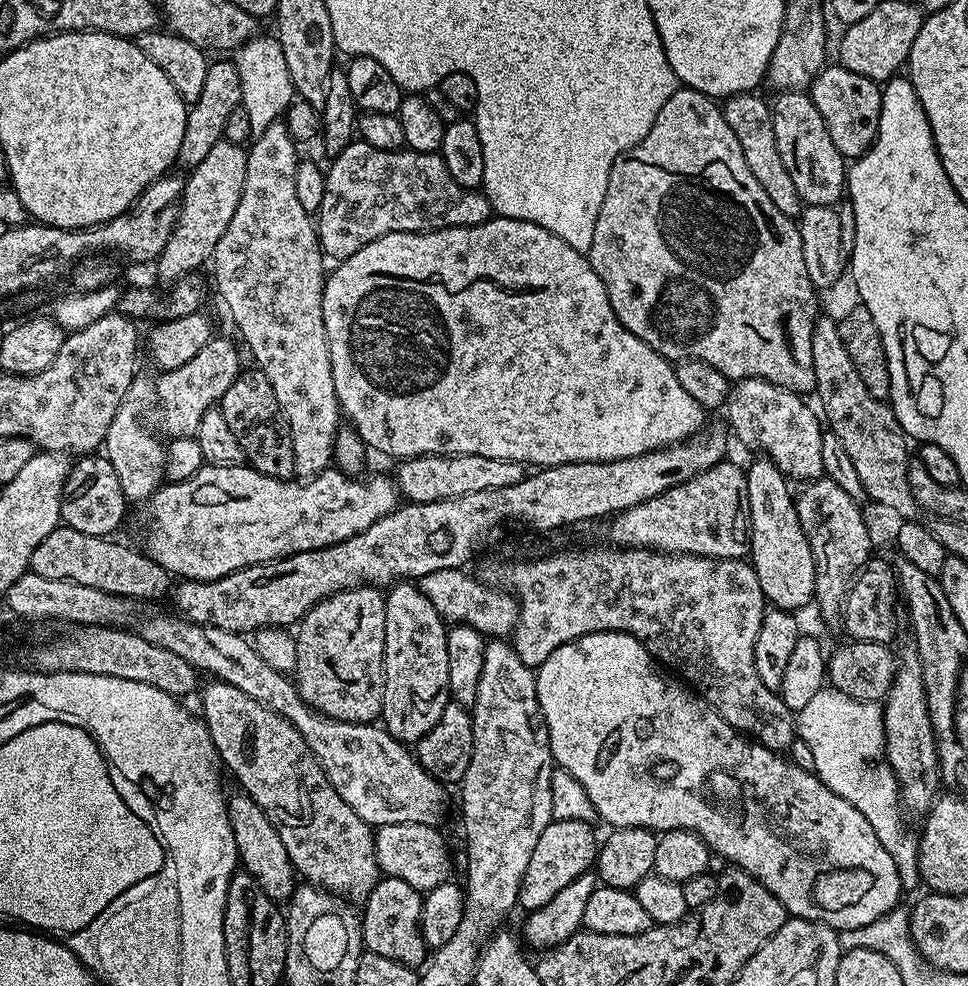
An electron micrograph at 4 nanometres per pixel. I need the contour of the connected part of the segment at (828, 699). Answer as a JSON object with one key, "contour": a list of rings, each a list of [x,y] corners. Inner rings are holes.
{"contour":[[[825,686],[796,713],[794,723],[797,737],[806,742],[813,753],[815,773],[820,781],[849,801],[874,827],[875,836],[898,867],[901,887],[905,891],[918,888],[919,845],[906,838],[902,824],[899,784],[885,754],[883,705],[879,701],[854,699],[834,687]]]}

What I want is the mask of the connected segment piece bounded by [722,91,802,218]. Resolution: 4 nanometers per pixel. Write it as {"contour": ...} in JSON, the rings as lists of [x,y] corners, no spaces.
{"contour":[[[755,91],[739,92],[723,101],[724,117],[730,130],[734,130],[734,138],[738,138],[738,146],[742,146],[742,158],[746,158],[746,166],[750,166],[750,174],[758,181],[758,186],[766,190],[770,202],[782,210],[782,214],[796,218],[802,211],[802,201],[794,182],[790,178],[790,170],[786,170],[786,162],[782,162],[782,154],[778,154],[778,141],[774,139],[774,118],[772,105],[766,99],[756,96]]]}

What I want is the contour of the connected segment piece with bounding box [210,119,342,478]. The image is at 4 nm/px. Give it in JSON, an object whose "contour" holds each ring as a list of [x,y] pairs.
{"contour":[[[283,119],[266,126],[266,130],[262,130],[251,141],[247,149],[246,186],[242,190],[238,210],[234,210],[234,218],[230,218],[226,234],[222,234],[214,250],[210,268],[216,271],[216,288],[244,339],[243,347],[252,351],[256,359],[255,367],[266,374],[274,390],[274,398],[278,398],[278,406],[284,411],[292,439],[293,473],[300,478],[311,478],[333,463],[332,447],[342,413],[334,390],[330,350],[322,322],[326,257],[320,246],[318,228],[313,217],[302,210],[298,202],[298,189],[294,187],[294,170],[298,163],[296,151],[298,145],[290,138]]]}

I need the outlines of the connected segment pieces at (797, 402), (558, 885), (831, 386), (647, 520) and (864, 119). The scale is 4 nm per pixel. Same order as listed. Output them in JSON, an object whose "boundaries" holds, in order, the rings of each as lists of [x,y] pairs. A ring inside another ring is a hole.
{"boundaries":[[[[758,378],[735,381],[731,385],[726,405],[729,424],[727,427],[731,435],[735,439],[737,436],[746,447],[764,448],[763,455],[772,460],[785,476],[793,481],[811,482],[824,476],[822,466],[824,432],[817,409],[815,407],[812,409],[804,400],[807,399],[799,392],[791,392],[782,386]]],[[[553,820],[542,830],[542,838],[538,838],[538,843],[534,846],[534,855],[530,858],[530,863],[526,866],[526,874],[522,878],[520,887],[519,907],[528,912],[538,910],[554,898],[554,894],[559,894],[561,890],[566,890],[574,878],[578,878],[582,873],[589,871],[595,865],[596,853],[598,851],[598,836],[592,833],[593,825],[586,820]]],[[[824,314],[817,315],[810,350],[814,354],[814,378],[816,379],[814,396],[820,399],[819,407],[822,409],[822,416],[827,427],[838,438],[838,442],[842,442],[846,454],[850,454],[850,462],[854,462],[854,470],[858,470],[858,478],[862,478],[865,497],[869,501],[872,499],[874,503],[881,504],[882,507],[904,516],[900,518],[905,521],[915,521],[918,509],[914,502],[914,494],[910,494],[910,482],[908,481],[909,437],[905,436],[891,403],[876,400],[874,394],[866,390],[858,370],[854,370],[854,362],[850,362],[850,354],[847,353],[846,346],[842,346],[842,334],[835,315],[833,317],[824,316]]],[[[721,462],[710,466],[690,482],[674,486],[658,498],[650,498],[625,512],[618,512],[607,521],[607,543],[621,548],[651,548],[685,556],[712,556],[716,560],[738,560],[750,552],[750,502],[746,494],[746,472],[736,464]]],[[[832,62],[812,79],[810,95],[845,161],[856,160],[870,150],[876,141],[878,118],[882,114],[882,88],[877,81],[862,78],[862,74],[854,74],[854,70],[846,70],[839,62]]]]}

